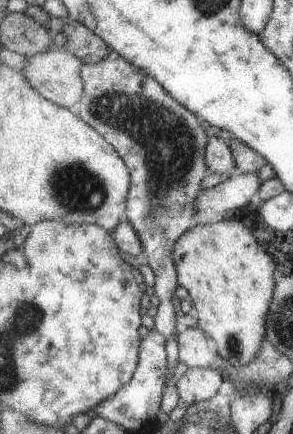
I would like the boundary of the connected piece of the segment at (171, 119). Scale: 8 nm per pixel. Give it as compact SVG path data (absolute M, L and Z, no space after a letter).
M111 50L104 61L97 64L83 63L82 73L85 83L85 92L80 100L82 119L97 129L102 137L105 137L110 145L117 149L131 171L132 180L126 221L130 222L138 232L143 245L141 257L154 275L154 294L159 302L156 314L152 318L154 328L167 338L178 337L183 328L178 324L178 302L174 296L174 291L180 284L174 246L187 231L198 224L196 219L199 211L197 202L203 191L206 190L205 179L212 173L206 161L208 133L200 123L201 118L182 105L182 102L174 99L166 91L165 86L150 74L143 73L141 69L114 50Z

